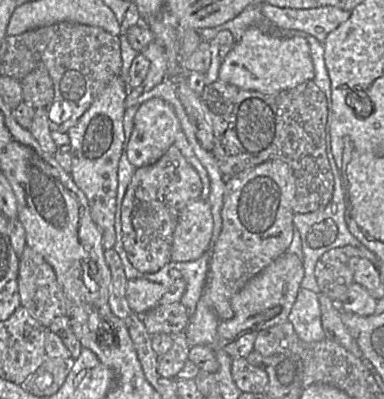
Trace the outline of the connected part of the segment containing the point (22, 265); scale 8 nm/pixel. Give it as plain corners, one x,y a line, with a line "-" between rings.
30,247
19,257
18,289
21,306
48,327
59,316
66,316
67,299
52,266

